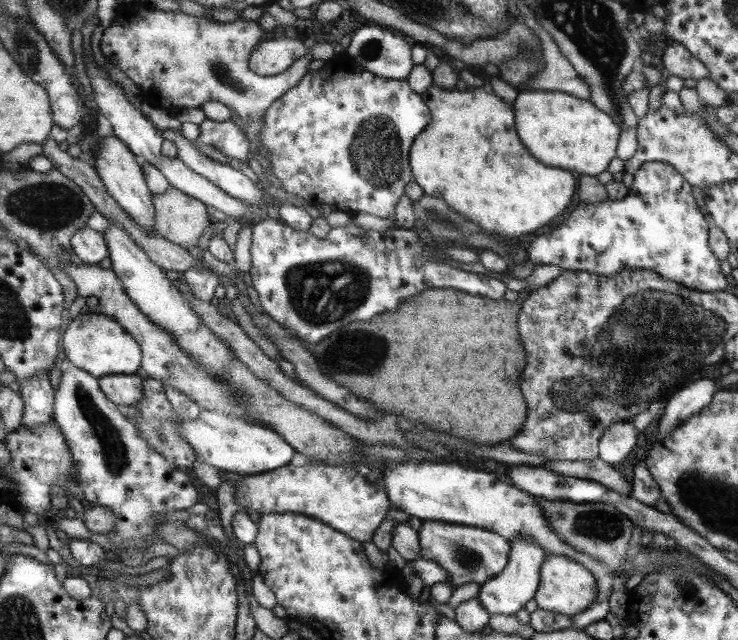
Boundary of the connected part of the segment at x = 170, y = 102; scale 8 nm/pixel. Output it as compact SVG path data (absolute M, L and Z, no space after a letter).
M136 3L136 4L128 4L124 6L119 6L116 13L116 18L112 20L112 26L108 26L106 30L103 32L101 39L101 50L102 55L107 58L107 60L115 65L117 68L120 68L124 75L128 76L135 85L138 86L139 91L141 92L140 99L142 100L144 105L156 106L164 109L170 116L177 117L181 114L181 111L186 108L202 108L204 103L209 102L220 102L224 103L224 105L230 107L233 117L238 117L238 120L242 121L242 123L246 123L247 121L254 121L256 123L258 120L262 120L265 117L265 112L268 110L272 104L276 103L286 92L289 92L292 88L297 87L299 83L304 79L304 76L309 73L309 66L313 62L314 58L310 52L310 48L308 48L306 55L297 61L290 67L288 71L284 73L274 75L274 76L262 76L261 74L254 73L253 70L248 70L248 56L253 54L256 50L254 46L256 46L256 36L262 36L264 32L260 30L260 26L258 26L258 21L248 20L248 19L240 19L236 20L236 22L226 22L226 24L222 24L222 22L208 20L204 17L192 16L188 15L181 10L176 12L168 12L162 9L153 8L145 3Z

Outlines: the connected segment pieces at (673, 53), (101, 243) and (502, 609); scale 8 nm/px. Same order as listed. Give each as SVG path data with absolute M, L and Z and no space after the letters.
M674 42L665 50L663 61L670 75L697 81L709 76L709 69L685 45Z
M86 227L76 232L72 238L73 250L84 265L98 265L109 256L109 245L105 236L100 231L94 232Z
M518 536L513 540L509 565L501 575L488 580L480 588L478 599L485 606L485 610L491 615L507 615L509 618L516 615L519 610L526 607L526 603L535 599L536 591L539 588L539 577L547 553L529 536Z

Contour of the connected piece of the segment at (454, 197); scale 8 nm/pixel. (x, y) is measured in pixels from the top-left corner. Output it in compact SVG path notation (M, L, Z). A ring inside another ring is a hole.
M430 86L421 94L430 112L434 112L434 124L422 132L413 143L409 162L412 165L413 181L427 196L446 200L454 211L474 220L482 231L500 234L501 239L519 238L550 224L560 216L572 202L576 192L574 176L563 168L542 166L520 142L514 128L514 110L498 96L488 94L480 87L461 92L455 89L442 89Z

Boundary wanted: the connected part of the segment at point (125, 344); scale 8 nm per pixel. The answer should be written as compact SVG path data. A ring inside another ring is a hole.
M102 311L80 313L70 319L62 340L62 350L71 365L98 379L108 375L136 375L142 360L141 344L126 332L119 321L108 318Z

